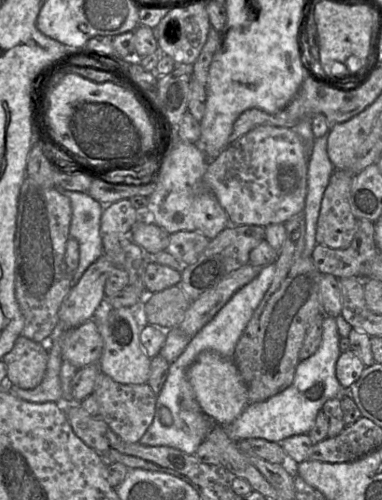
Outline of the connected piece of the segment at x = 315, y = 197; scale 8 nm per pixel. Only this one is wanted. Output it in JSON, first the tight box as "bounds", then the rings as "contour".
{"bounds":[304,135,334,257],"contour":[[[327,135],[315,138],[308,162],[307,195],[304,207],[304,255],[310,257],[317,245],[316,225],[324,191],[334,167],[327,154]]]}

